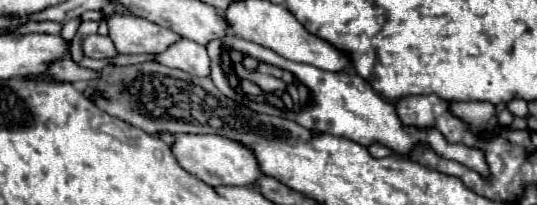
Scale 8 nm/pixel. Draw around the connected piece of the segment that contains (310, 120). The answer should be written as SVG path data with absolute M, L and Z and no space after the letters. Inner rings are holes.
M227 35L223 39L215 39L207 45L207 53L211 57L211 79L215 83L215 87L227 95L229 99L237 101L237 103L243 103L245 107L257 111L257 113L265 113L265 115L277 115L277 117L283 117L283 119L291 119L295 123L299 123L301 127L305 129L317 129L317 131L323 131L323 133L329 133L329 135L335 135L335 137L345 137L345 139L351 139L363 147L369 147L371 143L379 143L383 147L389 147L395 155L407 159L415 149L417 145L423 145L431 151L435 151L439 157L443 159L451 159L451 161L457 161L473 171L477 171L483 179L489 179L491 173L489 173L489 165L485 161L485 151L481 147L469 147L465 143L449 143L435 127L427 127L427 129L421 129L421 127L415 127L415 125L403 125L399 115L397 115L397 109L393 103L385 101L379 93L375 93L371 89L371 85L361 79L361 75L357 75L355 69L349 69L349 71L341 71L341 73L329 73L329 71L321 71L313 65L305 65L305 63L295 63L295 61L289 61L281 55L277 55L275 51L271 49L265 49L257 43L251 43L251 41L245 41L237 35ZM227 51L239 51L243 55L249 55L257 61L263 61L263 63L269 63L269 65L275 65L279 69L287 69L291 71L301 83L305 83L313 95L313 105L307 107L305 111L301 113L289 113L289 111L281 111L273 105L267 105L267 103L255 103L251 99L243 99L241 95L237 95L231 85L227 83L227 75L223 71L223 53Z

